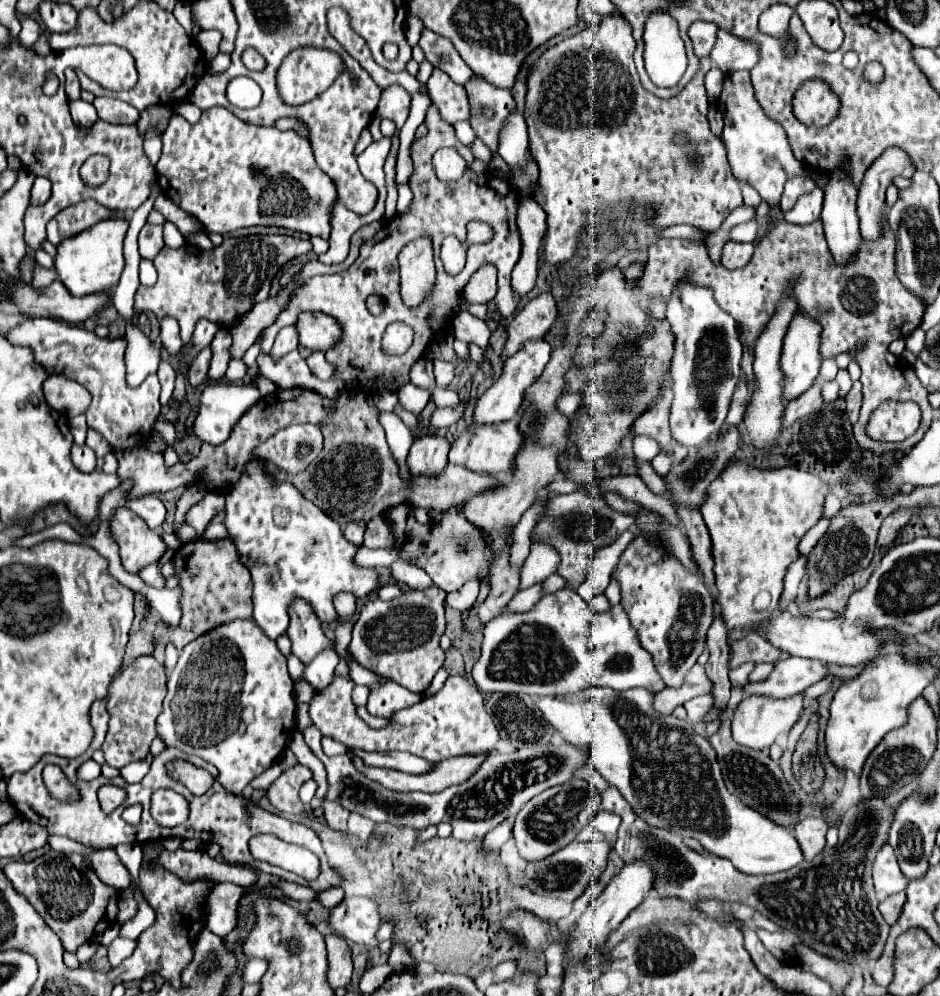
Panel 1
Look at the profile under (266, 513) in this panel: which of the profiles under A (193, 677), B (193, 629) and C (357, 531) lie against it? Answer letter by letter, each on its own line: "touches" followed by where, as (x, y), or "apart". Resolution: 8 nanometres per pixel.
A: touches (262, 630)
B: touches (248, 572)
C: touches (347, 537)

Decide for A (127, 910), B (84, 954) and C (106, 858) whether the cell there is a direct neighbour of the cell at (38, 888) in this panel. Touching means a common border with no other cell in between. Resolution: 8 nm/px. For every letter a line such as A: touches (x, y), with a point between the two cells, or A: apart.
A: touches (117, 907)
B: touches (82, 943)
C: touches (98, 876)

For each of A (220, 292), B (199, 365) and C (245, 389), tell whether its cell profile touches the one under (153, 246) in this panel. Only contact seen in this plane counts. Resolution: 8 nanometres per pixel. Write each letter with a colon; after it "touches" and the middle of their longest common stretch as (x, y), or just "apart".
A: touches (159, 252)
B: apart
C: apart

